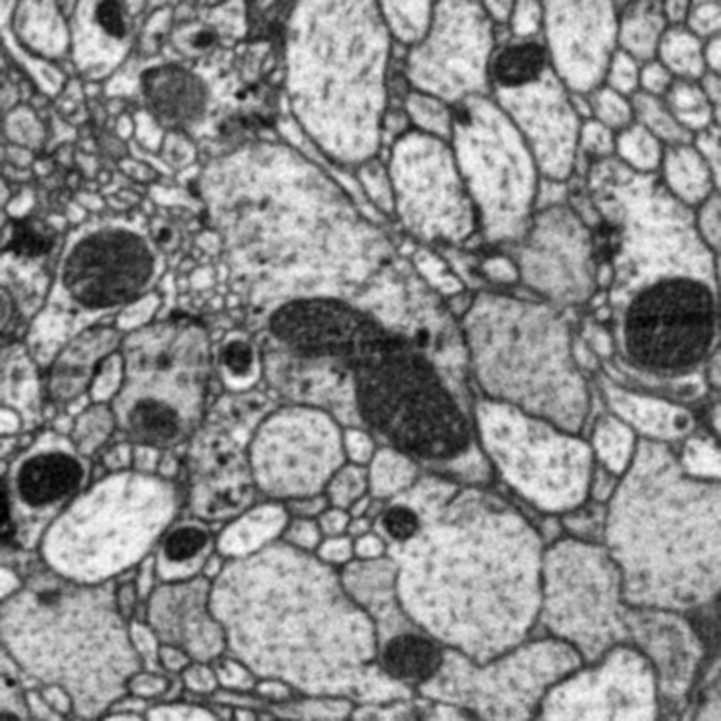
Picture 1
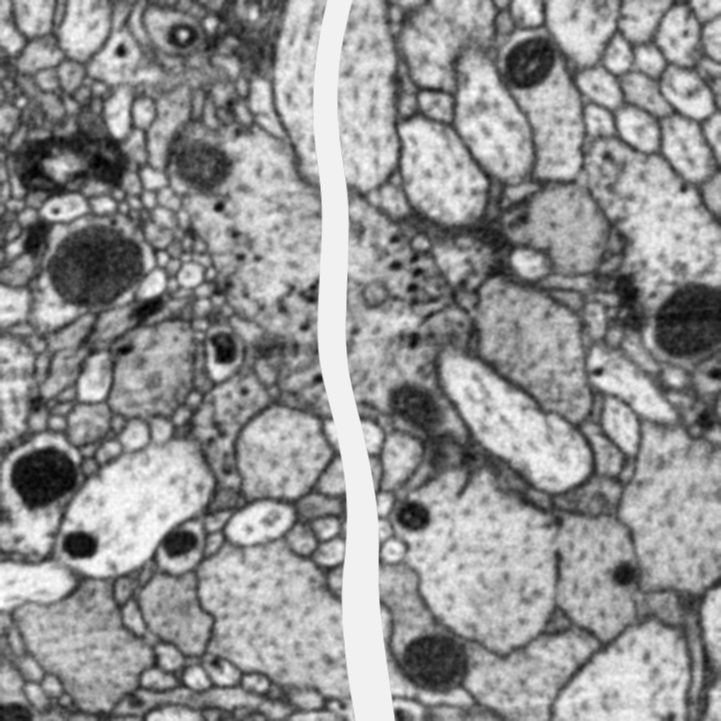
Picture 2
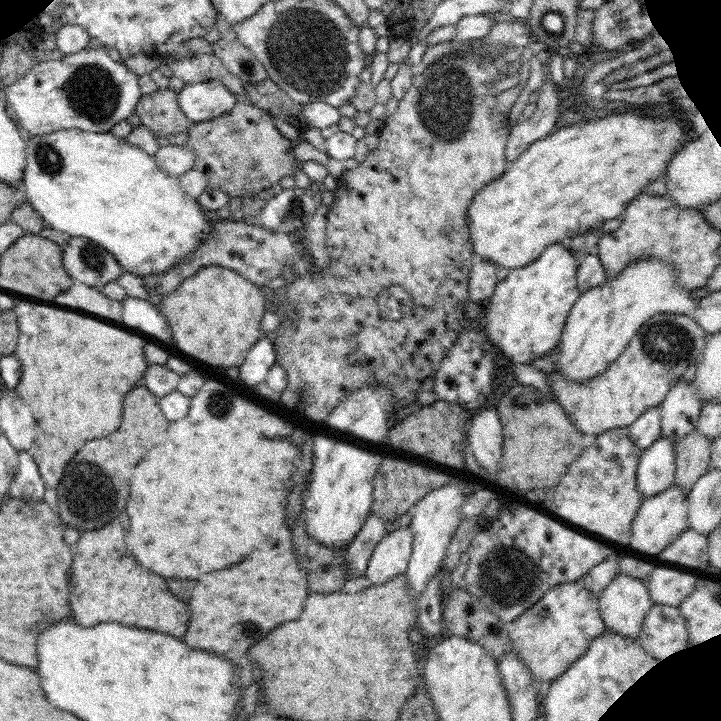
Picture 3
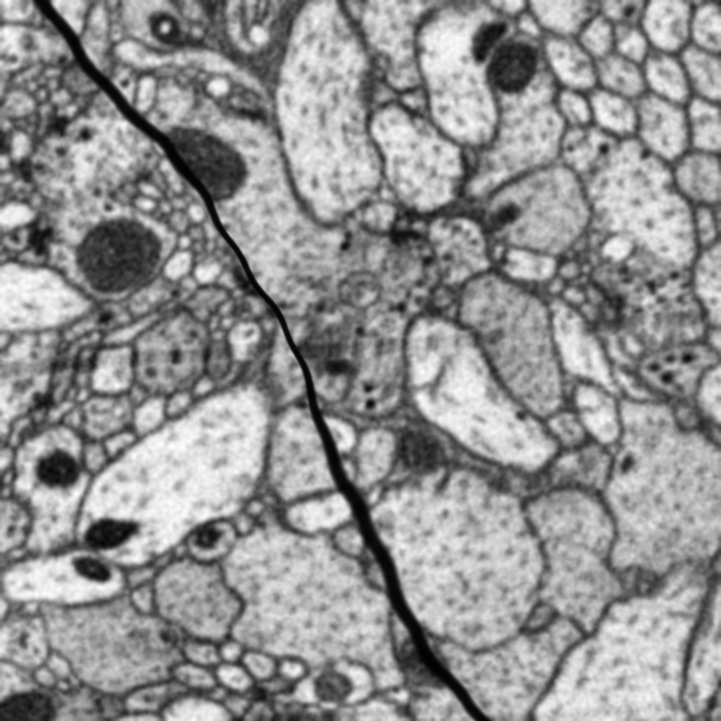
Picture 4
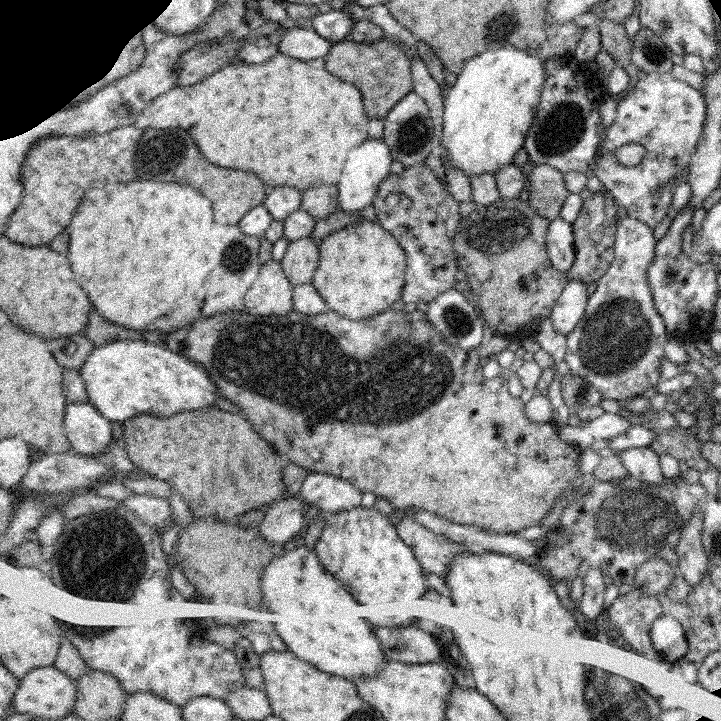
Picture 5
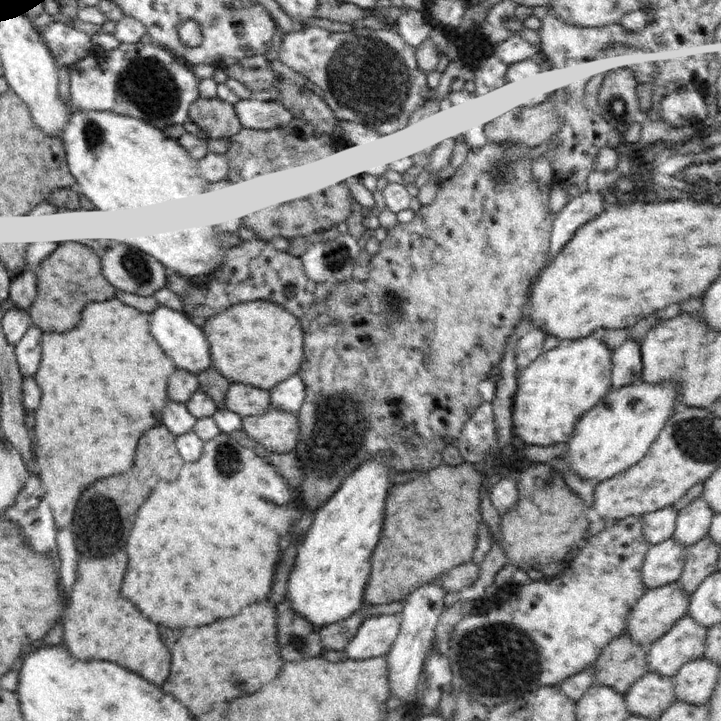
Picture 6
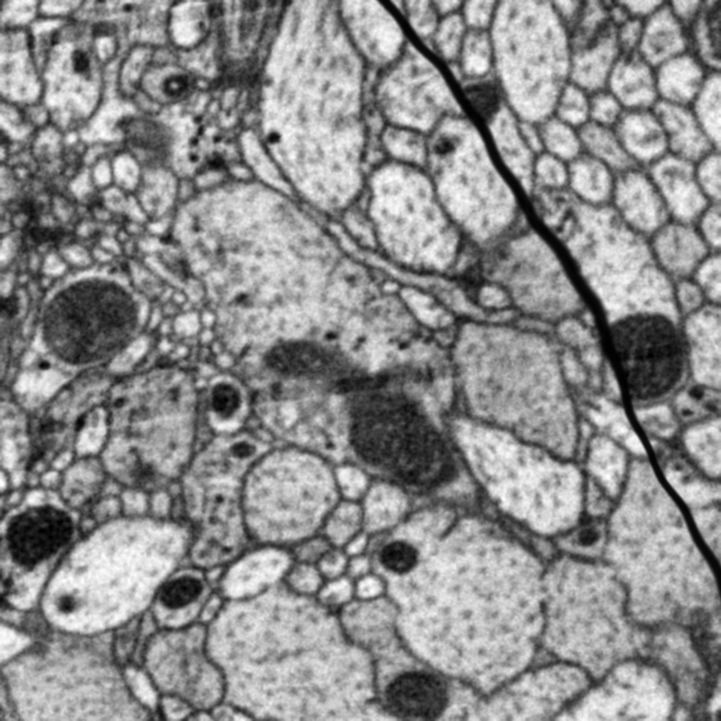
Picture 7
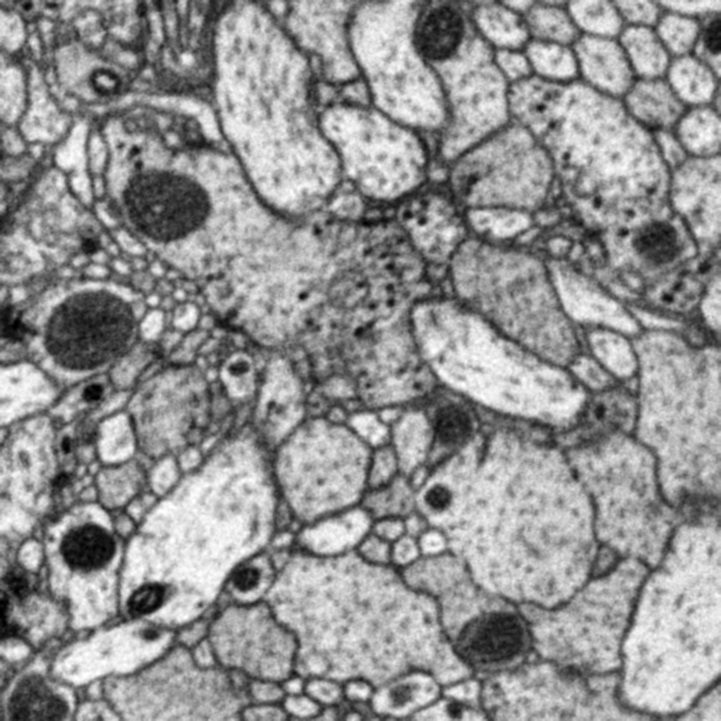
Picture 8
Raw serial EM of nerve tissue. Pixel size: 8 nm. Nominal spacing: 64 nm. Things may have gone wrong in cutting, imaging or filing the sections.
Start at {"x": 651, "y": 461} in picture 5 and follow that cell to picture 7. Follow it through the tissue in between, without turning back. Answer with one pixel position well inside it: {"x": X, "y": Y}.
{"x": 126, "y": 169}

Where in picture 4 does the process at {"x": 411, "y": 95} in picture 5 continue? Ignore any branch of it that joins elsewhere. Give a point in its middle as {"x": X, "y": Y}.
{"x": 207, "y": 543}

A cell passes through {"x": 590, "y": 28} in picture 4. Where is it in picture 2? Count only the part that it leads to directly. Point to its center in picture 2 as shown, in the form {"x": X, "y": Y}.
{"x": 618, "y": 59}

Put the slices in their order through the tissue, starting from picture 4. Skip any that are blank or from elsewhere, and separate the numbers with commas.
4, 8, 3, 2, 6, 7, 1, 5

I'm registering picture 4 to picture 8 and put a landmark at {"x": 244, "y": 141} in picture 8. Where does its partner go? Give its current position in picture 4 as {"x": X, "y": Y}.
{"x": 293, "y": 124}

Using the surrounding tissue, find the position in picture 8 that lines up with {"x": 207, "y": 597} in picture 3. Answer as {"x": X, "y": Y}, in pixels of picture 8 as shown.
{"x": 617, "y": 543}

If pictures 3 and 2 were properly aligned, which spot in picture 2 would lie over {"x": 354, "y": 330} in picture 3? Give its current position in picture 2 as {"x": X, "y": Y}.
{"x": 380, "y": 336}

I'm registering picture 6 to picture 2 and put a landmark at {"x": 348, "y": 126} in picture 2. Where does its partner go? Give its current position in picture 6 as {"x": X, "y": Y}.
{"x": 580, "y": 282}

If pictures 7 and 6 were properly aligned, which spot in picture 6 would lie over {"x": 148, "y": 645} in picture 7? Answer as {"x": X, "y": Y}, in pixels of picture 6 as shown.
{"x": 77, "y": 246}

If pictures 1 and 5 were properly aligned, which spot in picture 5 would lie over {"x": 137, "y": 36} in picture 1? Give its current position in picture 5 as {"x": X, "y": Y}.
{"x": 706, "y": 551}

